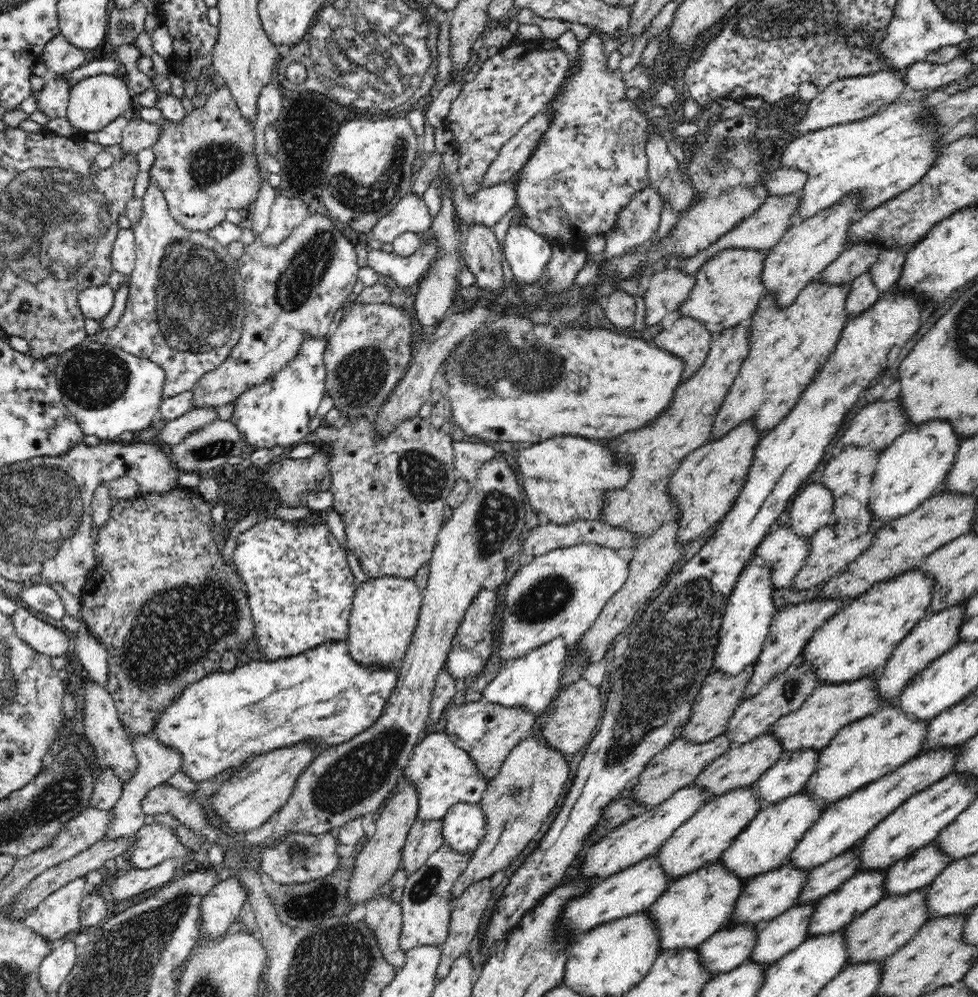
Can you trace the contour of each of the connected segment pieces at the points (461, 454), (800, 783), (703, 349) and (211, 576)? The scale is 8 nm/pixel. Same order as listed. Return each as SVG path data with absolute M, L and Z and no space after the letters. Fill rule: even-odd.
M453 441L456 476L466 481L476 479L478 468L497 454L496 450L484 443Z
M818 748L786 751L781 759L755 782L761 800L766 804L784 800L804 790L808 779L820 764Z
M682 315L653 341L656 346L685 360L683 378L687 381L704 364L715 335L700 319Z
M178 486L172 491L159 493L138 494L134 499L116 499L107 524L96 530L94 551L96 552L97 565L92 571L92 576L88 577L88 582L84 585L79 596L79 603L82 614L82 621L90 629L90 633L102 641L108 655L108 680L106 688L115 700L116 708L119 712L120 723L130 739L130 743L135 741L137 736L154 734L155 726L163 713L163 710L170 706L182 693L183 690L192 683L202 680L206 675L220 672L220 660L226 652L233 651L235 656L251 652L256 641L256 624L252 619L252 612L249 611L248 591L242 577L238 574L233 559L225 561L223 558L223 535L227 528L230 528L236 521L231 520L230 524L222 522L218 524L212 519L211 510L215 506L224 506L225 503L216 499L204 499L200 497L197 490L186 489Z

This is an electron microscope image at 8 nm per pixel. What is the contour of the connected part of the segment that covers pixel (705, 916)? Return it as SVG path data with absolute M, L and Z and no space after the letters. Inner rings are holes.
M721 859L673 880L668 890L660 895L660 898L649 908L649 913L655 918L657 928L659 928L661 950L674 950L683 947L697 948L715 932L726 928L746 882L746 878L728 870Z

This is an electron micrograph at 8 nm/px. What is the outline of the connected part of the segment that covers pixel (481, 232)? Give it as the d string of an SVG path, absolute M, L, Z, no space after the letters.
M489 226L470 227L464 234L463 256L476 279L472 285L497 295L506 289L502 269L505 256L494 234L493 228Z

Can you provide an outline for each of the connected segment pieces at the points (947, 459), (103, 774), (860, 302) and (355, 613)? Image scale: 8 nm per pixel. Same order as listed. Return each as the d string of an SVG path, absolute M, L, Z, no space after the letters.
M944 420L912 424L898 436L880 453L873 476L870 510L874 517L885 523L894 521L913 512L933 495L944 490L962 441L961 434L955 431L953 424Z
M111 766L104 768L98 774L98 784L92 793L91 807L98 810L112 810L121 797L126 780L113 771Z
M866 271L851 282L851 291L846 301L849 318L868 310L878 300L881 292L873 280L872 272Z
M378 576L369 578L356 588L352 600L352 611L349 617L348 648L354 660L360 664L379 664L384 668L401 666L408 645L418 624L422 604L422 588L415 581L415 577L402 578L400 576Z

